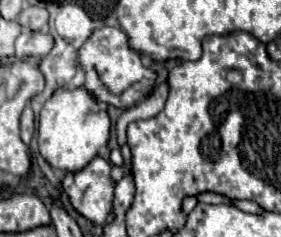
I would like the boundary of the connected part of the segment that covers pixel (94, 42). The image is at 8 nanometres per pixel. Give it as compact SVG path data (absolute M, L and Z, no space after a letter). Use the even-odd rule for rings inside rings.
M100 27L96 29L90 39L78 49L78 63L80 63L80 69L84 69L86 73L86 83L84 87L96 97L96 101L100 103L108 103L108 105L114 105L114 107L120 107L120 109L126 109L128 105L136 105L138 101L142 101L152 85L154 85L154 79L156 79L156 73L152 73L150 69L142 67L140 63L140 55L136 51L132 51L128 47L128 39L124 35L122 29L118 27ZM116 73L120 73L120 93L112 93L108 87L108 83L114 83L118 77ZM100 75L114 75L114 77L106 77L106 83L100 79Z

